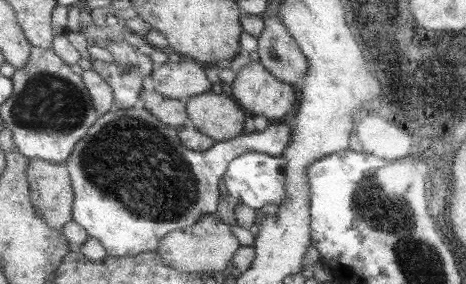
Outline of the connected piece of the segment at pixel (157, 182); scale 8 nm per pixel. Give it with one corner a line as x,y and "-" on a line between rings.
146,107
115,108
99,118
66,162
75,188
73,219
106,247
109,256
157,252
160,240
171,231
194,225
206,214
217,213
222,197
220,183
235,157
250,151
282,156
291,145
292,136
293,129
288,124
272,124
263,132
240,134
231,140
217,141
208,151
194,151
182,143
177,127
164,123

